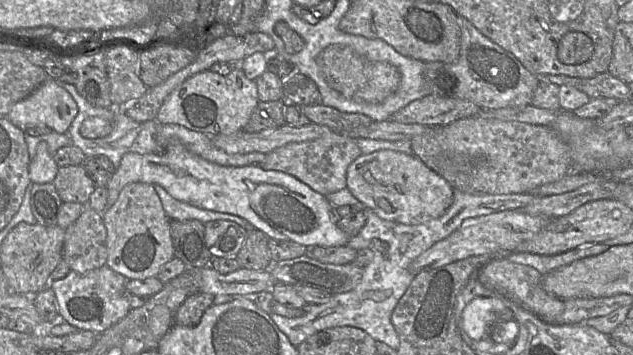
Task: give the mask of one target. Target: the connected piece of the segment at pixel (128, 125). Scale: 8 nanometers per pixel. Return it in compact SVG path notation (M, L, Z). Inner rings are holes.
M55 79L57 83L70 93L74 101L78 106L78 112L72 121L67 134L70 136L72 145L80 148L84 153L85 157L95 157L97 155L106 156L117 168L120 164L121 158L128 152L138 154L148 154L158 151L158 145L156 142L156 133L158 130L158 122L156 120L148 120L145 122L137 122L128 117L124 111L124 107L112 106L109 108L95 107L88 103L77 91L75 85ZM88 117L102 117L106 118L113 123L112 131L103 138L85 138L80 134L80 126L82 122Z

